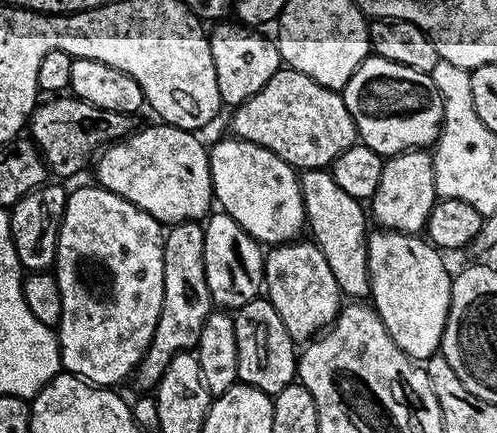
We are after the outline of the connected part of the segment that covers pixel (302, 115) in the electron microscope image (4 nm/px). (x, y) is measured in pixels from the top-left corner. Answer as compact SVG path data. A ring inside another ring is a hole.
M280 69L248 101L233 108L230 127L235 136L252 141L280 157L295 169L326 169L344 149L359 142L358 130L341 94L312 81L299 71Z

